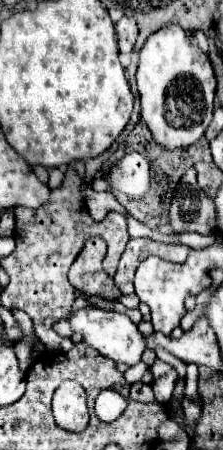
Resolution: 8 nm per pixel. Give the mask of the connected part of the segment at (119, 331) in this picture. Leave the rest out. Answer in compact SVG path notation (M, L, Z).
M91 308L91 310L77 310L75 316L69 320L75 332L83 334L83 342L93 346L95 350L99 350L99 354L115 360L115 362L123 362L127 366L135 366L137 362L141 362L141 354L145 352L145 336L139 332L139 328L125 316L119 312L109 312L109 310L101 310L101 308Z

